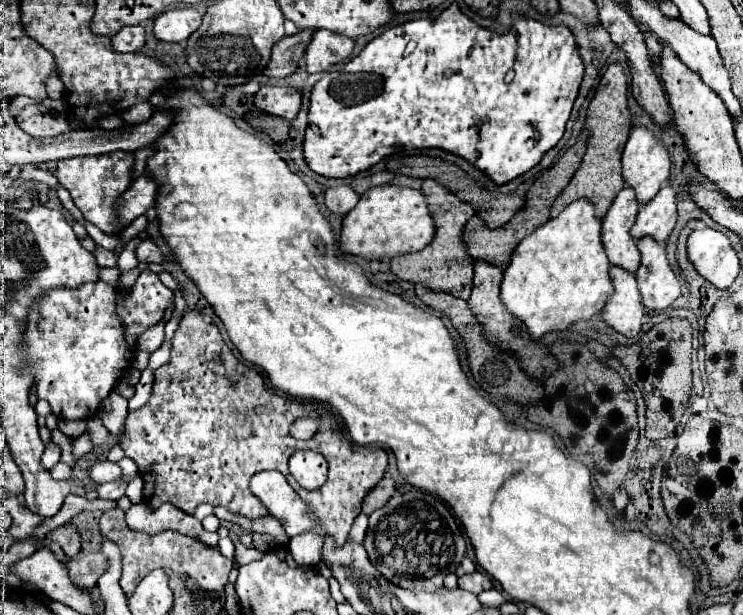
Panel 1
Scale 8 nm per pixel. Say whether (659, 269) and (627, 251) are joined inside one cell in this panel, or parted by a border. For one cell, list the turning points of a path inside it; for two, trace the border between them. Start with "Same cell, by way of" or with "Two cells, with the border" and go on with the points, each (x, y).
Two cells, with the border (635, 273), (639, 270), (640, 260), (642, 259), (638, 248), (638, 240)

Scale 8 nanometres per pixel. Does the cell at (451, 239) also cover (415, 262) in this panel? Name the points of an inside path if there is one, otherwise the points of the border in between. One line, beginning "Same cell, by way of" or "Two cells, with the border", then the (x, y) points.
Same cell, by way of (439, 263)

